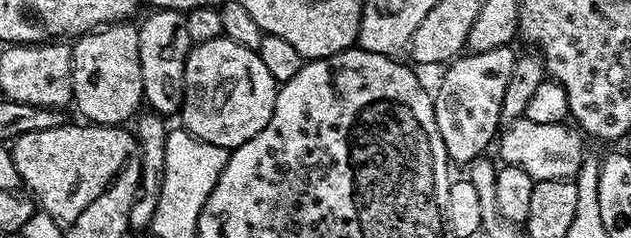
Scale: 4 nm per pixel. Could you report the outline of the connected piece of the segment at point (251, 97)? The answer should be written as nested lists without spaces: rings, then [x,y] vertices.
[[[223,36],[197,42],[188,52],[184,69],[184,103],[178,115],[183,129],[204,142],[218,144],[230,152],[246,144],[270,120],[278,84],[266,72],[259,53]]]

